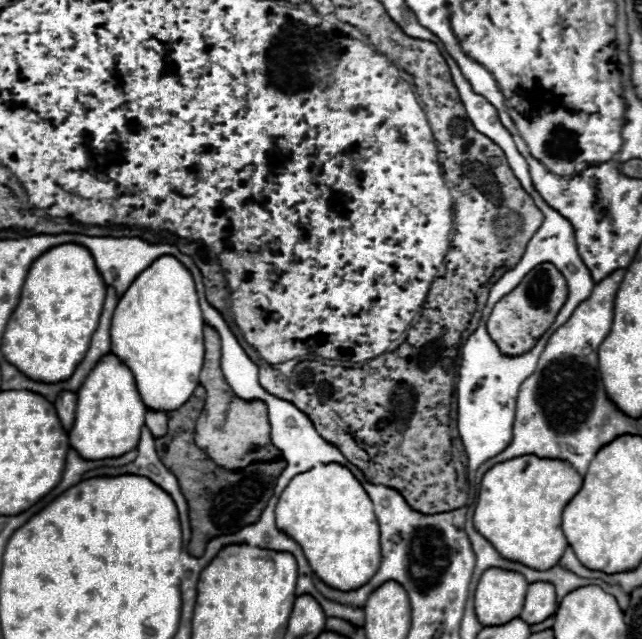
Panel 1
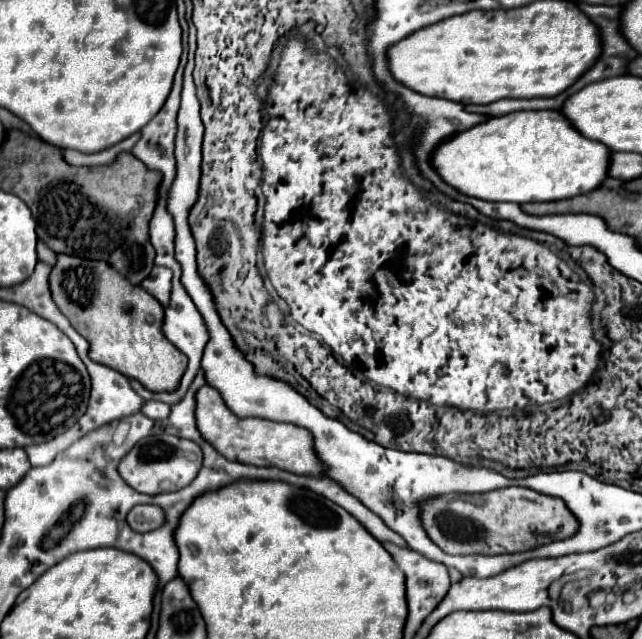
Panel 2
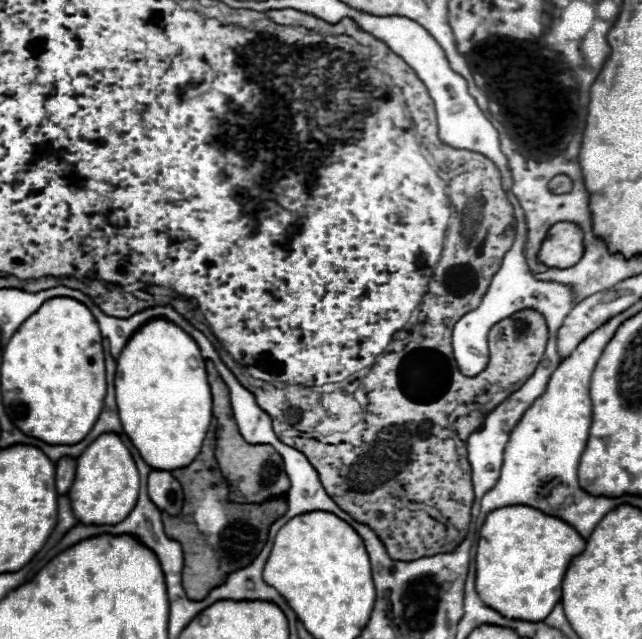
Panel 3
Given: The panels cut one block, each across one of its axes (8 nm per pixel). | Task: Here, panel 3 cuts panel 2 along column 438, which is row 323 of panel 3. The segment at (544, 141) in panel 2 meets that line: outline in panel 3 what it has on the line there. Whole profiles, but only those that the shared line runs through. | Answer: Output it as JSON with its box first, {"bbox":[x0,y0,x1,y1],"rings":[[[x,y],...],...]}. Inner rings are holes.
{"bbox":[114,318,212,468],"rings":[[[164,318],[144,324],[116,360],[114,386],[122,428],[150,468],[182,468],[198,456],[212,420],[212,394],[204,358],[190,334]]]}

